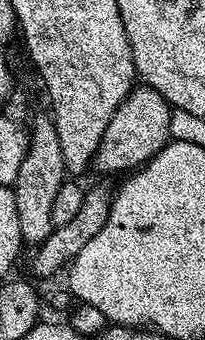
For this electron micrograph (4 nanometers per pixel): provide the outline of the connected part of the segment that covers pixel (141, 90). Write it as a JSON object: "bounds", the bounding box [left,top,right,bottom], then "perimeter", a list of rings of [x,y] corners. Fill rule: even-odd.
{"bounds":[93,85,171,175],"perimeter":[[[145,85],[135,86],[128,92],[126,99],[112,113],[112,121],[108,121],[108,129],[104,129],[104,137],[100,137],[100,149],[96,149],[93,170],[103,171],[106,175],[118,175],[133,172],[144,166],[149,159],[156,157],[171,142],[170,113],[171,106],[166,98],[156,89]]]}

